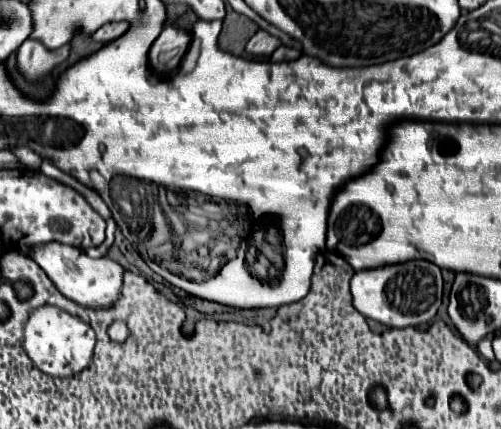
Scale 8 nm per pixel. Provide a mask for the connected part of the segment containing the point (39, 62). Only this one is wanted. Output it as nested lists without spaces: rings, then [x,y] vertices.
[[[27,39],[19,47],[17,63],[19,71],[29,79],[41,79],[45,73],[49,73],[55,65],[65,61],[71,53],[71,43],[59,47],[57,51],[45,51],[45,45],[39,39]]]

